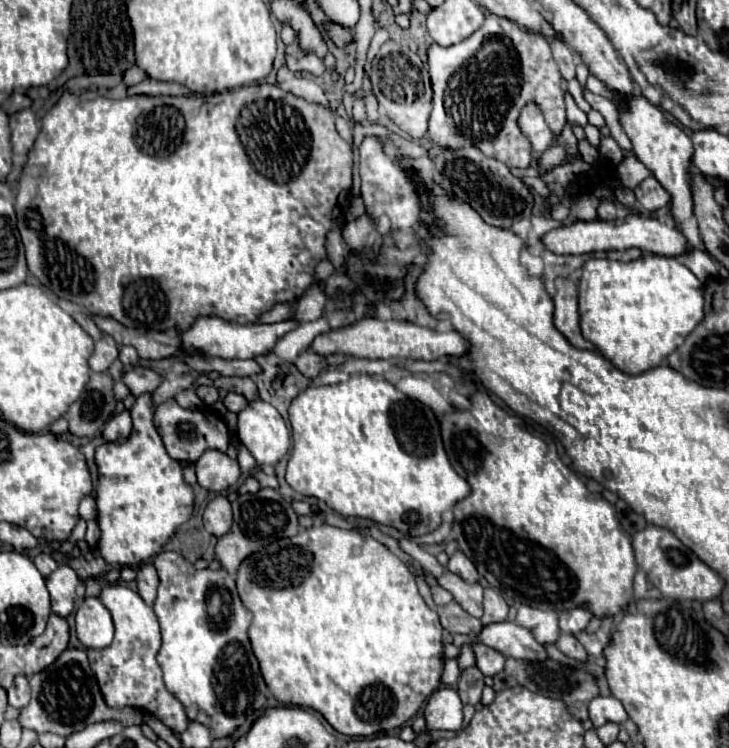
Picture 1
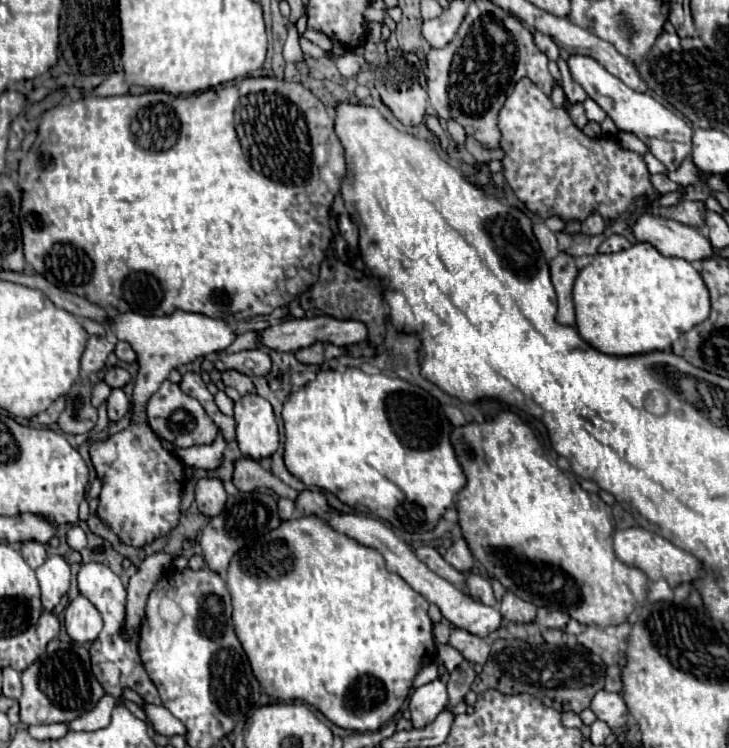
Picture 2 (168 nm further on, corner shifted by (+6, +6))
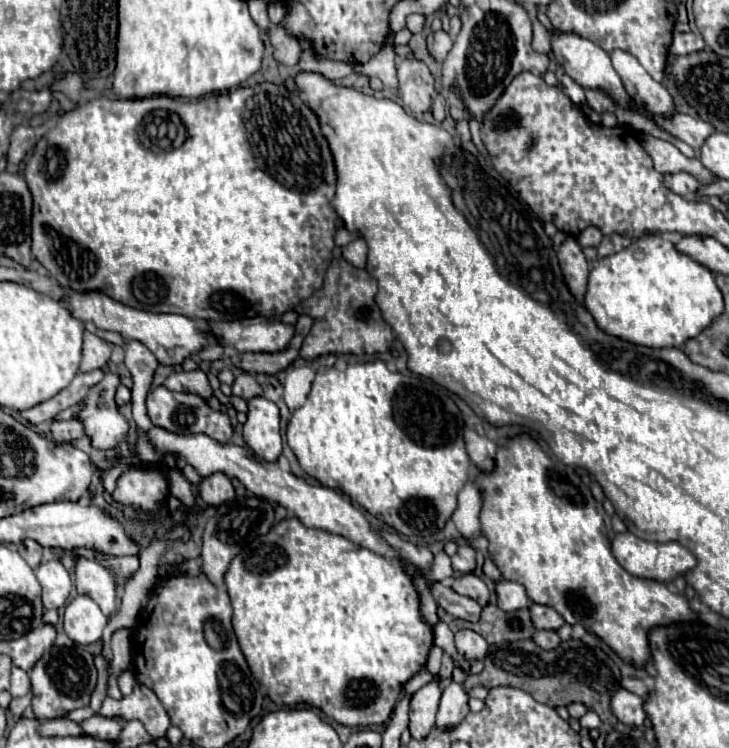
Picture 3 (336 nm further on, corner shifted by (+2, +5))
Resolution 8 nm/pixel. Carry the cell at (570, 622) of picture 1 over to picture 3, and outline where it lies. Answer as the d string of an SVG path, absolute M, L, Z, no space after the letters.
M531 603L529 609L531 609L531 619L535 629L559 629L565 623L563 617L553 607Z

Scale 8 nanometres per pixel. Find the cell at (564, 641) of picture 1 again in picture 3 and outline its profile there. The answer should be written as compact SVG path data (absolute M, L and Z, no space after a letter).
M537 631L537 633L533 635L533 641L535 641L541 649L555 649L555 647L561 643L561 639L557 637L555 631Z

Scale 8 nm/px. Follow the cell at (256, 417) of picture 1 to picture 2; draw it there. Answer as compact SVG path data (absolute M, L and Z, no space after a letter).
M247 394L235 402L237 442L243 456L269 458L279 448L279 426L269 400Z

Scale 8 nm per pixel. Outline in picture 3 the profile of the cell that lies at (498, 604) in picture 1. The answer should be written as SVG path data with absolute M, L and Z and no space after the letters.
M473 573L455 577L451 587L453 587L455 593L465 595L465 597L477 601L479 605L487 605L489 603L489 589L487 589L487 585L477 575L473 575Z

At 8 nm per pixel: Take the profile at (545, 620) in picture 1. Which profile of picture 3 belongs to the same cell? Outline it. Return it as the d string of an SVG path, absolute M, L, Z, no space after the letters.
M499 579L495 583L495 595L497 595L497 605L505 611L513 611L513 609L521 609L529 605L525 587L517 581Z

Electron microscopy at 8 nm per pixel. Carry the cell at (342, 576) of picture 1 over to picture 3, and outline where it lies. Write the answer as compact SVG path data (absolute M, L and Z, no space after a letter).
M287 517L279 523L275 523L267 535L261 535L253 539L237 557L231 561L227 573L225 573L227 591L233 605L233 631L237 635L239 647L247 659L247 665L261 681L261 685L267 687L267 695L275 703L283 705L297 705L305 703L309 707L321 709L327 717L335 719L341 725L347 727L369 727L369 725L381 725L389 721L393 707L397 703L397 697L403 689L403 683L407 683L415 673L419 673L427 663L427 653L433 645L433 629L425 623L419 611L419 593L411 581L411 577L405 573L403 565L389 561L369 549L361 549L359 545L353 545L345 537L337 537L335 533L325 533L323 529L309 529L297 521L297 517Z

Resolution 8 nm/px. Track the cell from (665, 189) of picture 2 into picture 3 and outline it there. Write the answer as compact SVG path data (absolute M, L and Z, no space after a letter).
M689 173L665 175L665 185L685 199L697 199L697 189L701 187L701 183Z

